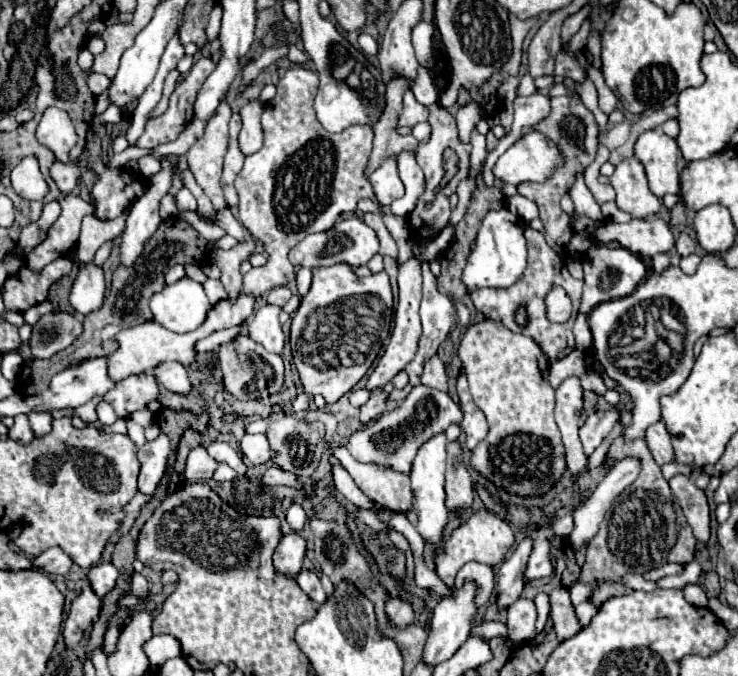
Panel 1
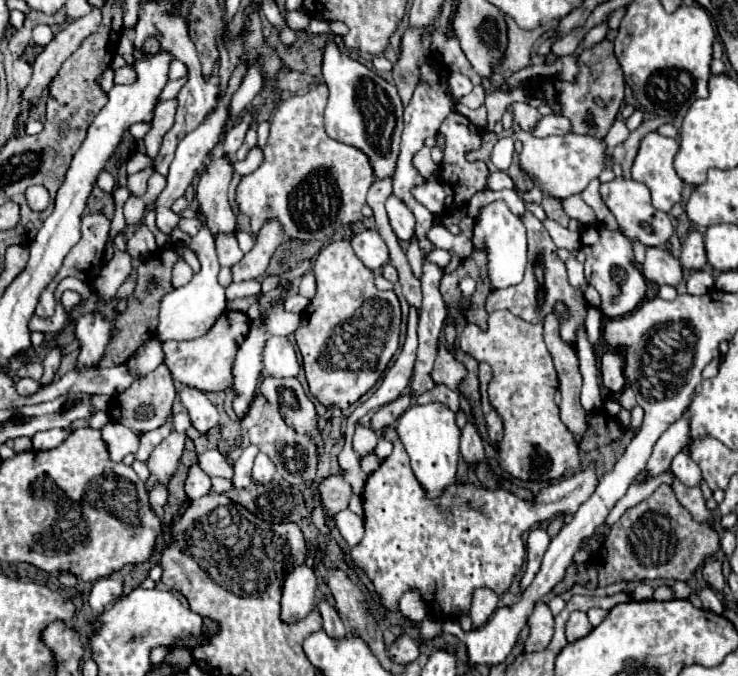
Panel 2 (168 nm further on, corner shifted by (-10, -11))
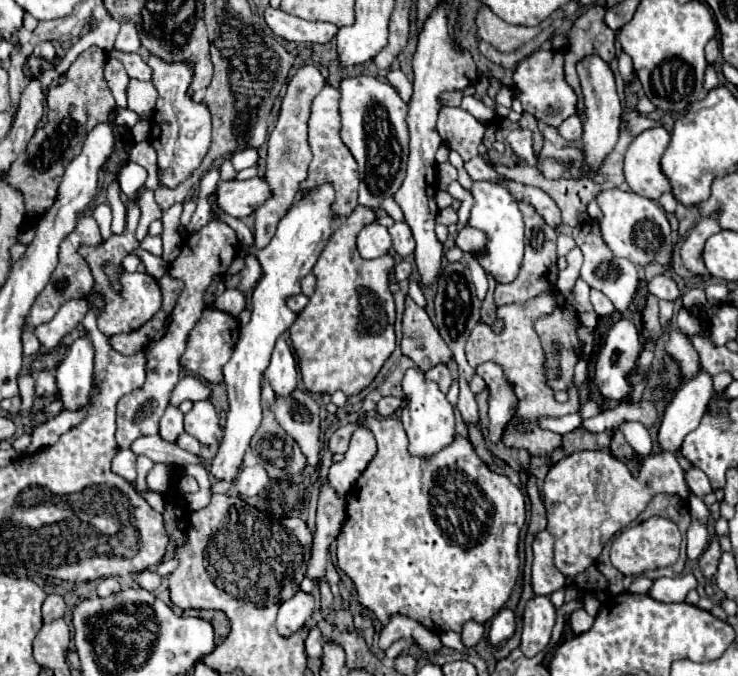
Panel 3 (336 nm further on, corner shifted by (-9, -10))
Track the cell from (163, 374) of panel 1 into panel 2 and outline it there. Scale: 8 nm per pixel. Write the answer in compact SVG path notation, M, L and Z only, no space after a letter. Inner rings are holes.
M186 387L186 389L180 393L180 397L182 397L184 407L186 407L188 413L190 413L192 425L194 425L202 435L210 433L210 431L218 425L220 415L218 415L216 407L208 401L208 397L206 397L202 391L192 389L192 387Z

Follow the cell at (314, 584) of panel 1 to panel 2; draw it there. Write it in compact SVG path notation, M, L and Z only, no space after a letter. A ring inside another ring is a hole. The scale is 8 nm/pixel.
M324 599L324 601L320 601L318 609L320 609L322 619L324 619L322 629L328 633L328 637L342 639L342 637L346 637L346 635L348 635L348 631L346 631L346 627L344 627L342 619L338 617L338 611L336 611L336 609L326 601L326 599Z

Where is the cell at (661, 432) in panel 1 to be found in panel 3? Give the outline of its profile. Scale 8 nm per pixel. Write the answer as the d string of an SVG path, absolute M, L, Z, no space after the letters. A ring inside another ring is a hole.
M691 466L691 468L685 472L685 482L687 482L689 490L691 490L695 496L699 496L699 498L703 498L705 494L711 492L711 486L709 486L709 480L707 480L705 472L703 472L703 470L697 470L695 466Z

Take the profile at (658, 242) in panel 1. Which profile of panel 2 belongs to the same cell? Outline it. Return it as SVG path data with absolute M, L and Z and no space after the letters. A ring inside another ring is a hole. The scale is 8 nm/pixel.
M648 247L646 261L642 265L642 273L648 281L656 285L672 285L678 287L682 281L682 265L672 253L664 251L662 247Z

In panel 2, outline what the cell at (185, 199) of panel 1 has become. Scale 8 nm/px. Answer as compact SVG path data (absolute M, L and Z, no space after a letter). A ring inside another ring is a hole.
M202 217L204 225L198 231L196 237L192 237L190 249L198 255L202 269L192 277L192 281L184 287L174 289L172 293L168 293L162 299L160 305L160 323L158 323L158 339L160 341L184 341L184 339L194 339L198 335L204 335L212 325L214 319L218 319L218 315L222 315L222 311L226 311L226 297L224 297L224 287L218 283L218 257L216 257L216 247L214 247L214 237L210 235L208 227L206 227L206 219Z

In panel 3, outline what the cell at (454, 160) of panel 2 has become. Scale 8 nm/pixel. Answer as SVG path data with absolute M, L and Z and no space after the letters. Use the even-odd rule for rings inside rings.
M441 108L437 132L443 138L443 142L461 154L461 158L467 162L469 158L479 154L479 144L483 140L485 124L475 120L469 112L461 108Z

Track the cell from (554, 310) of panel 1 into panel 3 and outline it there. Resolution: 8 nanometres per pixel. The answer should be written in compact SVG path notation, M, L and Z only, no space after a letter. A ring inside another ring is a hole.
M557 306L549 316L535 322L535 330L545 346L547 382L554 392L573 386L573 370L581 358L579 340L575 336L573 316Z

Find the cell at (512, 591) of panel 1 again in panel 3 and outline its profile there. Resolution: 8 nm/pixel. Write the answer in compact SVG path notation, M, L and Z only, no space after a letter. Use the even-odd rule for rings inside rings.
M543 530L533 540L533 592L549 596L551 592L563 588L563 584L565 576L553 564L553 536Z

